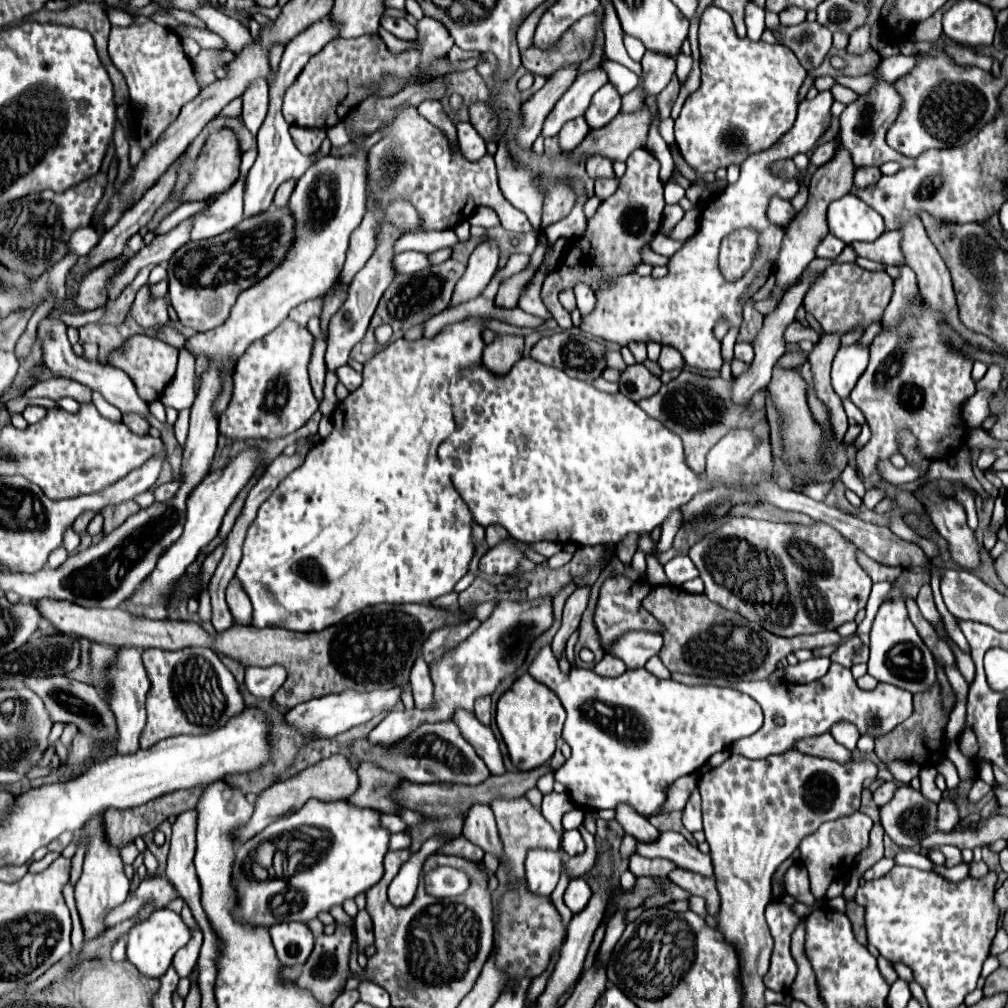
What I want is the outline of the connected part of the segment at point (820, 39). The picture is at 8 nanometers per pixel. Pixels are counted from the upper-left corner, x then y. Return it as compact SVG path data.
M802 21L798 25L790 25L788 29L780 23L778 31L804 69L818 67L832 47L832 33L824 29L824 25L818 25L818 21Z

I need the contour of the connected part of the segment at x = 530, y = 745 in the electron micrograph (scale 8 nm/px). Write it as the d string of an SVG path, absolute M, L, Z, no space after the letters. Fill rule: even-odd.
M528 673L518 677L512 687L498 699L496 705L498 729L508 747L512 763L520 771L530 771L550 761L562 735L564 719L566 711L560 705L560 699L546 685L540 685L536 679L532 679Z

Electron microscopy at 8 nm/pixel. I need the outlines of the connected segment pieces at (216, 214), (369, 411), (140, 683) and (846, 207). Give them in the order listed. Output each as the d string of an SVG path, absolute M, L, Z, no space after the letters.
M246 177L238 179L228 193L220 195L212 205L190 217L192 241L216 237L218 233L234 229L244 219L244 185Z
M470 317L460 323L446 325L432 339L424 339L424 337L418 341L398 339L398 341L390 343L384 351L380 351L376 357L372 357L368 363L364 363L362 385L356 391L352 391L344 401L340 401L336 411L332 413L332 423L334 423L332 433L308 453L304 465L294 469L276 487L276 491L260 505L256 519L248 527L248 533L244 539L244 555L242 555L242 561L236 569L236 579L240 581L242 589L248 593L248 597L252 601L252 607L254 607L252 625L256 625L258 628L284 627L290 631L322 631L330 625L336 625L346 615L360 611L364 607L370 607L370 605L378 605L378 603L394 603L394 605L432 603L436 597L450 593L452 587L466 575L468 563L474 555L474 545L470 539L472 517L470 517L468 505L464 503L464 499L460 497L456 487L452 485L452 479L442 469L442 463L438 459L438 445L448 435L452 435L452 431L456 427L454 417L452 417L452 403L450 403L444 387L456 375L458 369L464 369L468 365L476 365L478 361L482 361L484 343L482 343L480 335L484 329L484 321L486 319Z
M134 647L120 649L118 653L118 663L110 671L112 675L112 687L110 687L110 697L112 697L112 711L118 721L118 753L128 755L136 753L140 749L140 733L144 731L146 725L146 695L150 689L150 681L146 675L146 669L142 665L142 651Z
M852 193L830 203L828 227L846 245L852 241L874 241L886 231L884 219Z

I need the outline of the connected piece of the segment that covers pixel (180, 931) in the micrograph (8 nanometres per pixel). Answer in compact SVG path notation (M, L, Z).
M164 907L164 909L158 909L156 913L152 913L140 925L130 929L126 955L128 955L128 961L132 965L136 965L142 975L146 975L146 977L162 977L168 971L168 967L170 967L170 963L174 959L174 953L178 949L182 949L190 941L190 937L192 937L192 933L190 933L188 925L184 923L184 919L178 913Z

